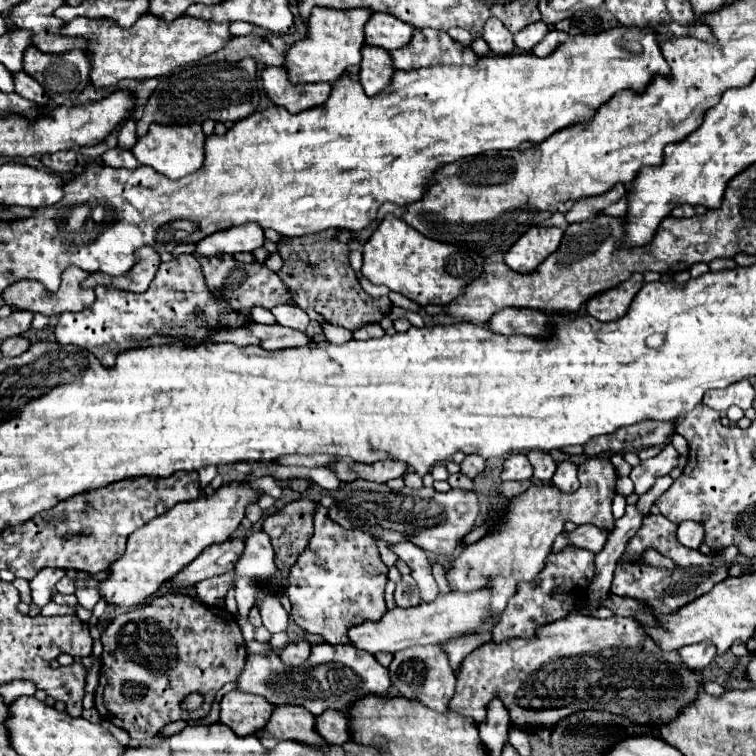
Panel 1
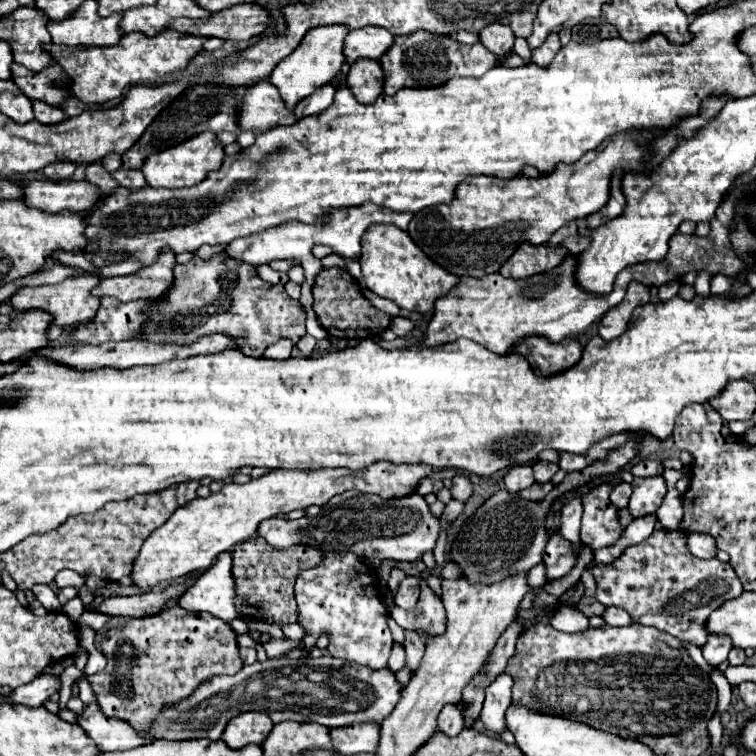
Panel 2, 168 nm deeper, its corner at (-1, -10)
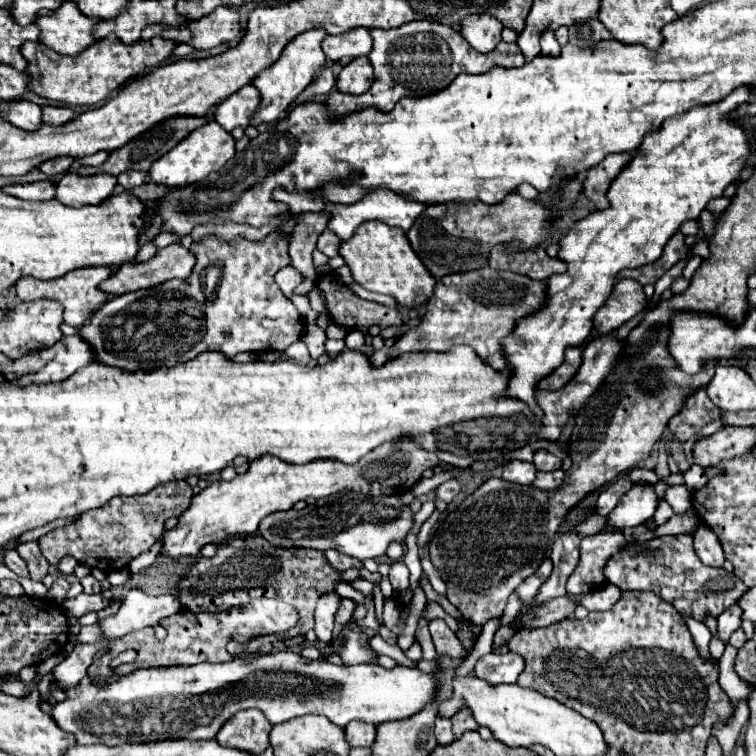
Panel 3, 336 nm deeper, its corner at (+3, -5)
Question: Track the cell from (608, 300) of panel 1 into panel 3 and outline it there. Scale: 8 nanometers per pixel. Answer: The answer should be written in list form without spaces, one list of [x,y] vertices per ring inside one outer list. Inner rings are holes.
[[[622,279],[614,285],[612,295],[594,317],[594,329],[598,335],[608,335],[620,325],[630,321],[648,305],[642,285],[634,279]]]

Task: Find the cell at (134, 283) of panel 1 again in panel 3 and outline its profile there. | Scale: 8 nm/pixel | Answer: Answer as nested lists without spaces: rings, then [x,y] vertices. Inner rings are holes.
[[[172,243],[160,249],[146,263],[124,263],[98,287],[108,295],[124,295],[156,287],[168,279],[188,279],[194,267],[192,253],[180,243]]]

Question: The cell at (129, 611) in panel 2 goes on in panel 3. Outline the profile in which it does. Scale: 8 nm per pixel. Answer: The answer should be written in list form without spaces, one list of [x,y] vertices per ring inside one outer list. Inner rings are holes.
[[[80,593],[80,595],[74,597],[74,599],[66,599],[66,601],[62,603],[62,607],[64,607],[64,611],[66,611],[68,615],[72,615],[72,617],[82,617],[82,615],[86,615],[88,611],[100,611],[100,609],[108,607],[110,603],[112,603],[112,601],[106,599],[106,597],[102,597],[102,595],[86,595],[86,593]]]

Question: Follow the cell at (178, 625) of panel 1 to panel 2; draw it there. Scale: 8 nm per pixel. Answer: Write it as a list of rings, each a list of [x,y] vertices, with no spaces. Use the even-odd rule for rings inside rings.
[[[168,606],[158,616],[148,618],[132,618],[122,628],[110,628],[102,642],[102,652],[108,658],[108,666],[94,676],[88,676],[88,682],[98,698],[98,704],[106,716],[116,716],[128,720],[136,730],[144,730],[150,726],[152,718],[164,708],[168,702],[178,702],[194,692],[194,688],[218,674],[236,674],[242,670],[244,662],[238,656],[236,634],[224,620],[212,614],[194,614],[182,610],[180,606]]]

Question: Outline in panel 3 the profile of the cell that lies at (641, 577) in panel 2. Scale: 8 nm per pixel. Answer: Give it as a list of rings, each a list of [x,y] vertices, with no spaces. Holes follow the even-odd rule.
[[[656,535],[642,545],[630,543],[608,559],[604,565],[604,577],[606,583],[616,585],[622,591],[652,591],[662,601],[670,603],[684,621],[692,617],[702,623],[708,617],[718,617],[746,591],[746,585],[734,573],[724,567],[708,567],[696,557],[692,535]]]

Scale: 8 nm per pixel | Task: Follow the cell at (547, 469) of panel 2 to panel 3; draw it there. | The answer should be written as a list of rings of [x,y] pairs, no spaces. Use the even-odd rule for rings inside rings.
[[[540,449],[534,453],[534,465],[538,471],[556,471],[562,465],[562,459],[558,459],[556,455]]]

